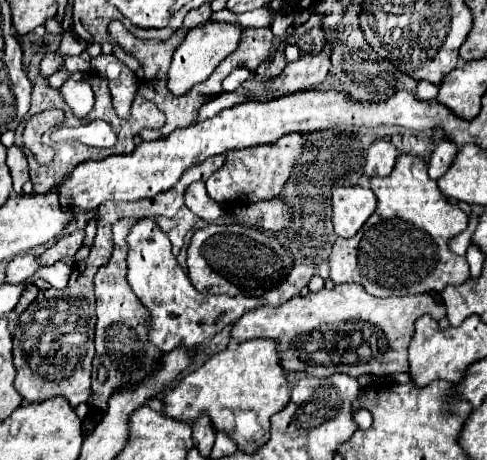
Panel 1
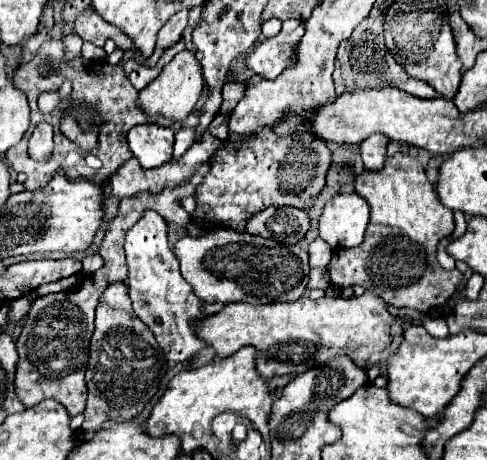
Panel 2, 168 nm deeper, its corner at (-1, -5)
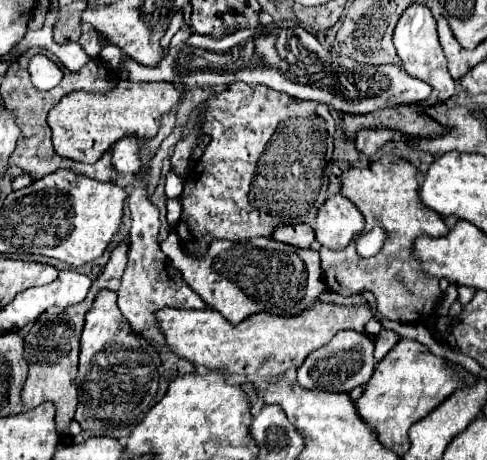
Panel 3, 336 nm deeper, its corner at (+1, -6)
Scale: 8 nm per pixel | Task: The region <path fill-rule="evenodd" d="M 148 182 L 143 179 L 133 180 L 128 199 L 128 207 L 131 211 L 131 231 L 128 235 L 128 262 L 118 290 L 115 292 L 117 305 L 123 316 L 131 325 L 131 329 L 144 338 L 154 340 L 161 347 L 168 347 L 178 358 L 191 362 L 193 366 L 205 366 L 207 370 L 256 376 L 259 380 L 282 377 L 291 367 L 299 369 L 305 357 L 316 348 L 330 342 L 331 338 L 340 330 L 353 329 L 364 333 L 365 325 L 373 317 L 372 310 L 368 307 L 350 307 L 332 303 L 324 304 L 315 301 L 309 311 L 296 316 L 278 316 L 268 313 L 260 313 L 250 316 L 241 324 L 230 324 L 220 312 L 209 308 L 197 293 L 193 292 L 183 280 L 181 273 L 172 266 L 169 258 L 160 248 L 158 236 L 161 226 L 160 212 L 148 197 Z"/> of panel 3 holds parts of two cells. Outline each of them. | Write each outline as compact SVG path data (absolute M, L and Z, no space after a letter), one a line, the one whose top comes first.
M143 179L133 180L131 183L128 199L131 211L131 231L127 239L128 262L115 293L118 296L119 310L131 325L131 329L144 338L154 340L161 347L166 347L164 336L158 331L157 321L154 321L154 311L160 311L162 308L204 309L208 308L208 305L189 288L181 273L162 252L157 238L161 226L160 212L148 197L147 185L148 182Z
M318 300L312 308L309 308L309 311L302 312L300 315L278 316L260 313L236 325L230 324L220 312L209 307L204 309L162 308L160 311L154 311L154 321L157 321L158 331L164 336L166 347L178 358L191 362L195 367L205 366L210 371L256 376L259 380L263 380L266 377L270 379L282 377L291 367L299 369L310 352L330 342L340 330L353 329L364 333L365 325L374 318L371 312L372 310L365 305L348 308L348 306L332 303L324 304Z

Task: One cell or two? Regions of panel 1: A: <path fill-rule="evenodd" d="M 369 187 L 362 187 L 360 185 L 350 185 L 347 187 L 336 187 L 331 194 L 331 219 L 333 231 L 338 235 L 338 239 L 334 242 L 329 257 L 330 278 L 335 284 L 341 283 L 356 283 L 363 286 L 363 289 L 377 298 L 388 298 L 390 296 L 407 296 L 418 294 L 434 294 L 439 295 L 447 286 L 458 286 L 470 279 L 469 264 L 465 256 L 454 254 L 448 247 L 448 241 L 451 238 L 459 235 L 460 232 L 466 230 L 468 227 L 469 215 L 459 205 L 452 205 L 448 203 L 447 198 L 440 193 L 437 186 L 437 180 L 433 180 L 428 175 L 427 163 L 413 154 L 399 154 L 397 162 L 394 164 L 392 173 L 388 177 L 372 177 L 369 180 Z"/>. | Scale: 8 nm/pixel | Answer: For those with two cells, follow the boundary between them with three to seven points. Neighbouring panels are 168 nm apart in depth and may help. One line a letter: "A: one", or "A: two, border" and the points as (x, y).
A: two, border (368, 187), (375, 196), (375, 208), (353, 235), (350, 237), (339, 237)

